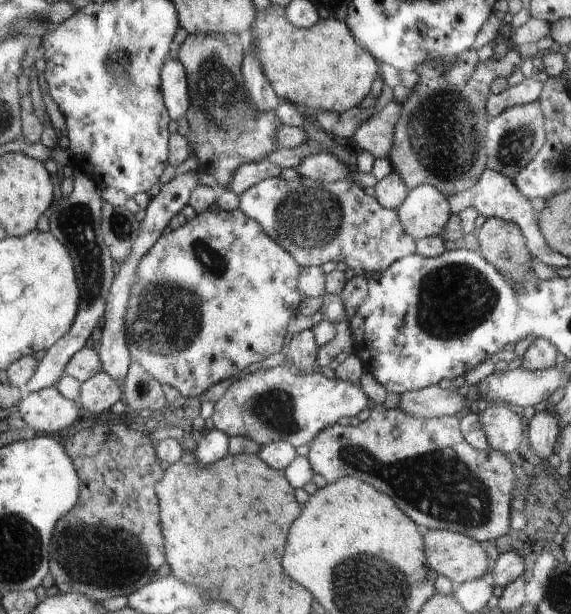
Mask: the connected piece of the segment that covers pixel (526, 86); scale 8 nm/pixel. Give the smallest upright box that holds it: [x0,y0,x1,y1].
[489,78,544,116]

